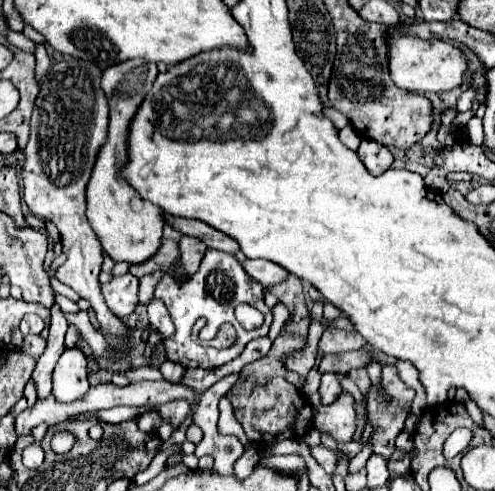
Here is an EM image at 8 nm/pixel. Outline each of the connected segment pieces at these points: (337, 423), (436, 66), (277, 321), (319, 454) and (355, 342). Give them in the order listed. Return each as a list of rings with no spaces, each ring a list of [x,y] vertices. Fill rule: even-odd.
[[[342,393],[332,405],[314,407],[314,427],[320,433],[330,433],[334,441],[352,441],[352,435],[356,431],[354,397],[350,393]]]
[[[400,19],[398,25],[390,25],[386,31],[386,45],[388,45],[388,67],[390,67],[390,77],[392,81],[406,89],[406,91],[416,91],[416,93],[442,93],[460,87],[462,75],[468,71],[464,55],[460,49],[452,47],[448,41],[440,39],[420,39],[416,35],[408,35],[400,31],[400,25],[404,21]]]
[[[278,303],[275,307],[273,307],[272,313],[273,322],[270,326],[268,336],[271,341],[274,341],[280,334],[282,327],[284,327],[284,323],[286,319],[288,319],[290,313],[287,307],[284,306],[282,303]]]
[[[322,444],[318,446],[310,446],[312,456],[322,465],[326,473],[332,475],[337,464],[337,453],[334,450],[324,447]]]
[[[328,327],[320,339],[320,351],[324,353],[344,353],[344,351],[358,351],[366,345],[364,337],[356,331],[342,331]]]

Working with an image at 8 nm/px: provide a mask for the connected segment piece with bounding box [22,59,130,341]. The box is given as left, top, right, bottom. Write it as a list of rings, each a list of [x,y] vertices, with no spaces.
[[[82,59],[58,61],[52,69],[48,69],[40,83],[40,93],[30,121],[30,141],[24,149],[24,201],[36,217],[52,221],[60,231],[62,251],[68,259],[62,267],[58,267],[56,279],[92,303],[100,329],[110,333],[114,339],[128,341],[130,329],[106,307],[100,295],[98,273],[104,257],[100,241],[86,217],[86,185],[108,133],[108,99],[102,91],[100,79],[102,71],[94,63]]]

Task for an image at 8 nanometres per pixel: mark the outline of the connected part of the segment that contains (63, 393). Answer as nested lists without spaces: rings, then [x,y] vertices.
[[[80,347],[66,349],[60,355],[52,375],[52,381],[54,381],[52,393],[56,395],[56,399],[68,403],[72,399],[80,399],[80,395],[88,391],[90,383],[86,379],[86,363],[88,361]]]

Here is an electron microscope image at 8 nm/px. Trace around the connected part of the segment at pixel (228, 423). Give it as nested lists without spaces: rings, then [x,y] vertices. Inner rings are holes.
[[[222,397],[222,399],[220,399],[218,409],[220,409],[220,417],[218,417],[218,431],[220,431],[222,435],[236,435],[236,437],[244,443],[244,447],[248,449],[252,443],[250,443],[250,439],[244,435],[242,425],[234,419],[232,405],[230,405],[230,401],[228,401],[226,397]]]

